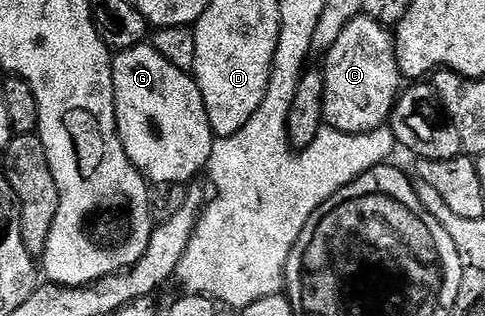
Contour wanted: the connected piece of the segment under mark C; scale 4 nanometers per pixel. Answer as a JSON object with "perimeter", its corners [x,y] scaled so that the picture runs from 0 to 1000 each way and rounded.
{"perimeter":[[[742,54],[720,66],[711,92],[703,92],[703,117],[685,142],[680,161],[672,165],[674,203],[662,212],[666,228],[666,373],[672,399],[693,402],[693,418],[709,427],[748,427],[757,415],[773,415],[792,399],[804,380],[806,345],[814,316],[827,297],[827,241],[823,212],[814,203],[814,139],[786,127],[802,111],[800,89],[773,60]]]}

